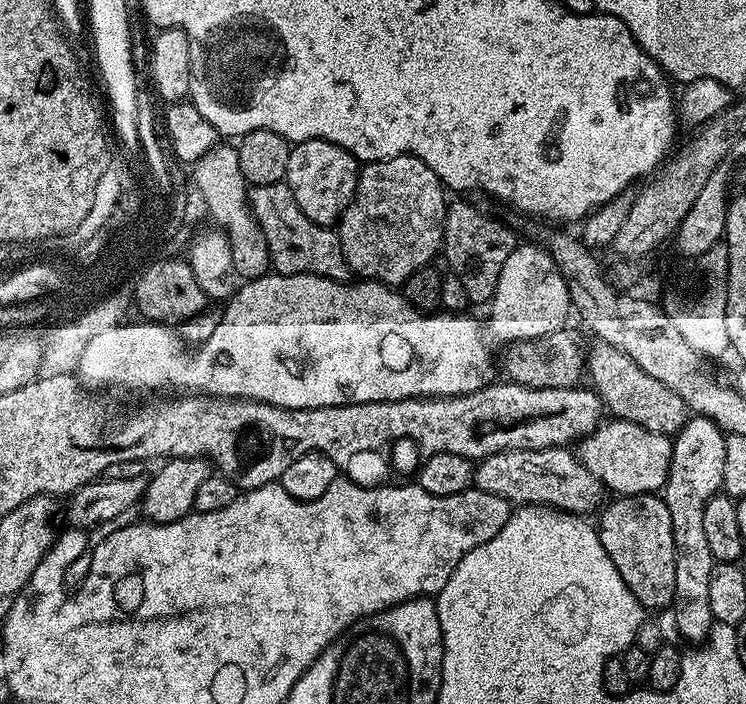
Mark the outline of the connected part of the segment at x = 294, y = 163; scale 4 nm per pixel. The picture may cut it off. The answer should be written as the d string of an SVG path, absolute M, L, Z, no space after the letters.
M301 140L290 147L290 162L286 162L284 180L294 194L294 202L314 222L332 226L340 219L346 206L354 198L361 165L351 152L325 140Z

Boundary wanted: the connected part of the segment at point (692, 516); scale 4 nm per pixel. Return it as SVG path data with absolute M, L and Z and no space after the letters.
M693 415L682 426L682 430L676 433L672 440L672 457L670 458L670 470L668 477L662 489L662 499L666 502L666 510L670 510L670 526L674 526L674 546L676 553L674 554L674 613L676 612L676 632L684 640L689 640L689 645L699 646L707 640L710 633L712 633L712 625L714 623L712 618L712 611L710 610L710 574L714 570L714 566L718 561L710 554L710 545L706 539L706 533L702 527L702 521L706 519L706 502L710 502L710 498L714 498L724 486L724 471L726 470L726 442L724 431L712 420L708 420L704 416Z

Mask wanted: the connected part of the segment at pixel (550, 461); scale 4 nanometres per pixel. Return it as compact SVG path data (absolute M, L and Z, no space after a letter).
M564 446L485 456L475 465L474 484L516 506L547 506L569 514L595 513L606 500L604 485L586 470L586 466L582 466L575 451Z

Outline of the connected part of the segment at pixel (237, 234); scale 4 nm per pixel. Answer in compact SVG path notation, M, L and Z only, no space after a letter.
M228 142L217 143L210 154L206 154L191 169L192 180L208 207L208 212L216 222L215 227L223 231L230 242L230 255L234 257L234 270L241 281L256 280L260 276L269 275L272 268L270 246L266 242L266 234L258 226L252 213L250 185L244 179L242 166L238 166L238 154L235 147Z

